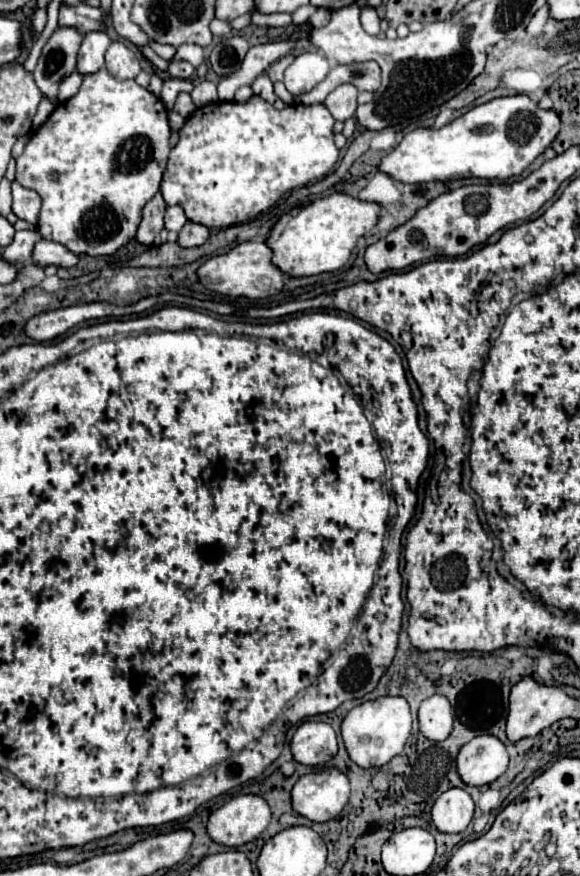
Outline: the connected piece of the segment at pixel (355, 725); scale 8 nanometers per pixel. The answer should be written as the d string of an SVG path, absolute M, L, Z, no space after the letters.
M382 696L378 700L368 700L346 714L342 720L342 740L350 760L360 768L384 766L402 752L402 746L410 736L410 728L412 716L408 702L400 696Z

